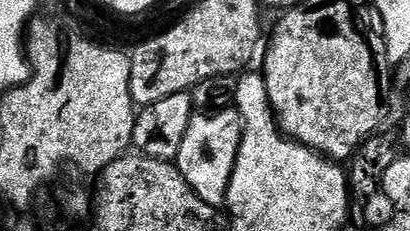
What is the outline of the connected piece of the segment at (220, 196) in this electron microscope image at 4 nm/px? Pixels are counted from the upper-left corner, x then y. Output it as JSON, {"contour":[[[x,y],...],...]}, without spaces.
{"contour":[[[232,107],[216,113],[196,112],[189,123],[189,131],[185,131],[185,139],[181,142],[181,151],[177,164],[181,175],[185,175],[185,183],[205,199],[217,211],[227,204],[227,192],[233,175],[233,167],[237,163],[237,151],[243,138],[243,120],[239,110]]]}

